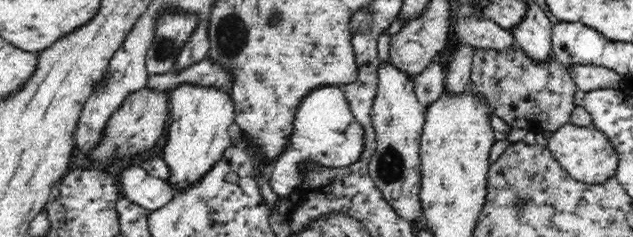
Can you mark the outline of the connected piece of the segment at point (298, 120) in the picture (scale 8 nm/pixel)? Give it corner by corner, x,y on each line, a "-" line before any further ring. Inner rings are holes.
320,86
310,92
301,103
293,117
293,131
289,135
289,143
274,163
270,166
270,186
275,196
283,199
279,211
285,217
291,211
292,203
289,201
291,193
303,183
301,170
297,168
299,161
314,161
325,167
349,167
362,156
365,147
364,129
355,120
342,87

